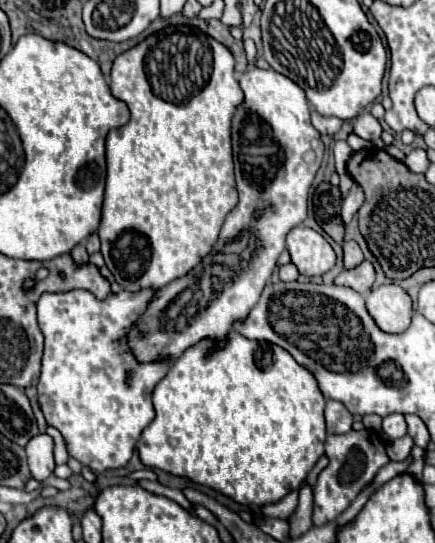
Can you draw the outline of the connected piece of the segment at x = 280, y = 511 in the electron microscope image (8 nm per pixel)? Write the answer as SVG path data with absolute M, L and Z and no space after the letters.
M291 490L281 501L261 508L264 516L288 520L298 505L299 490Z

